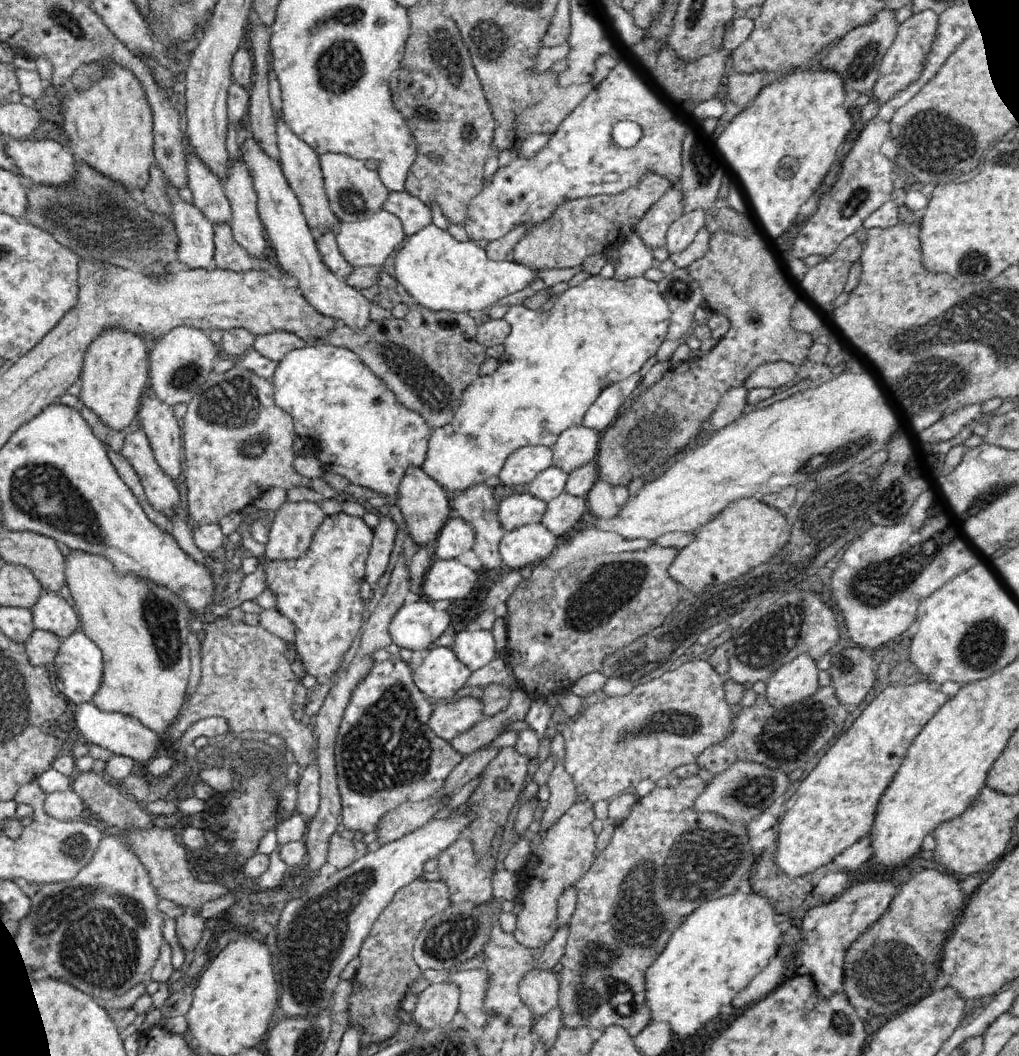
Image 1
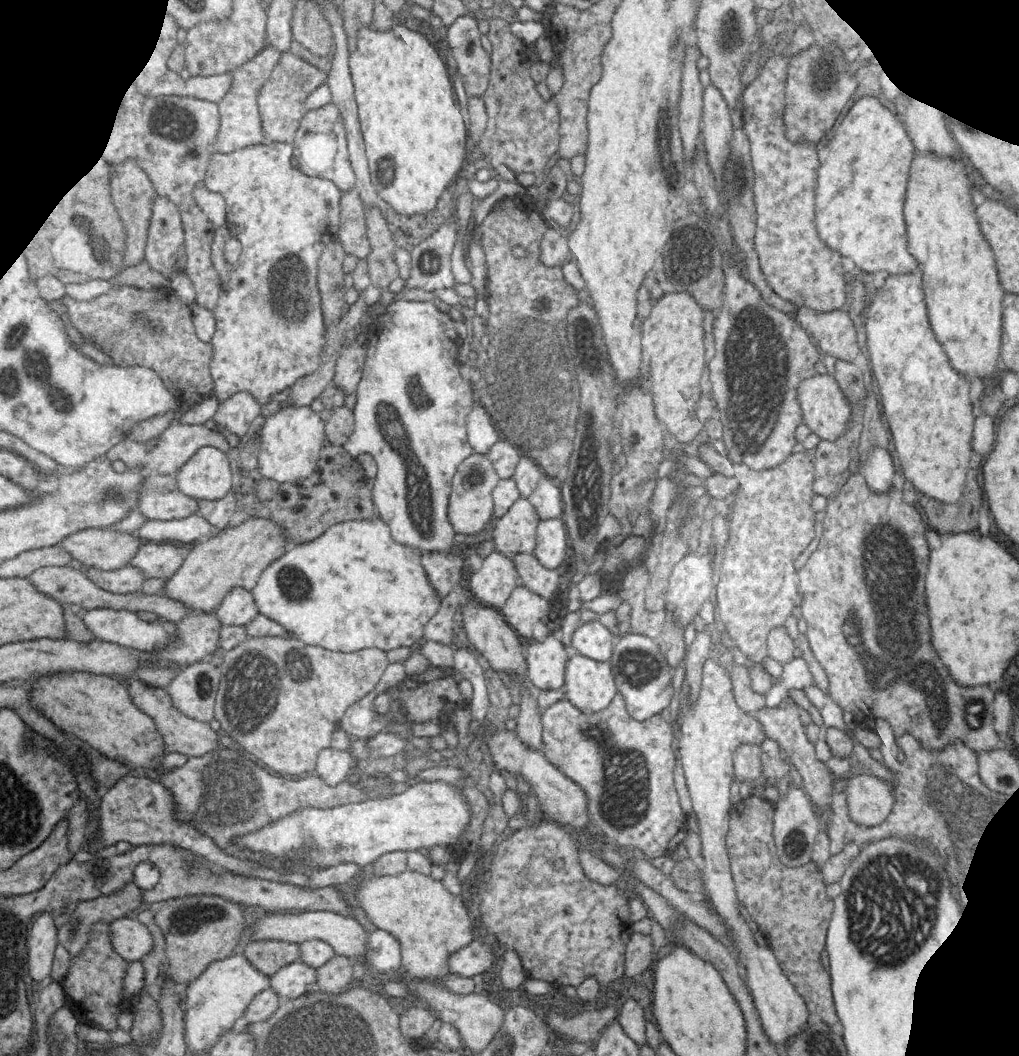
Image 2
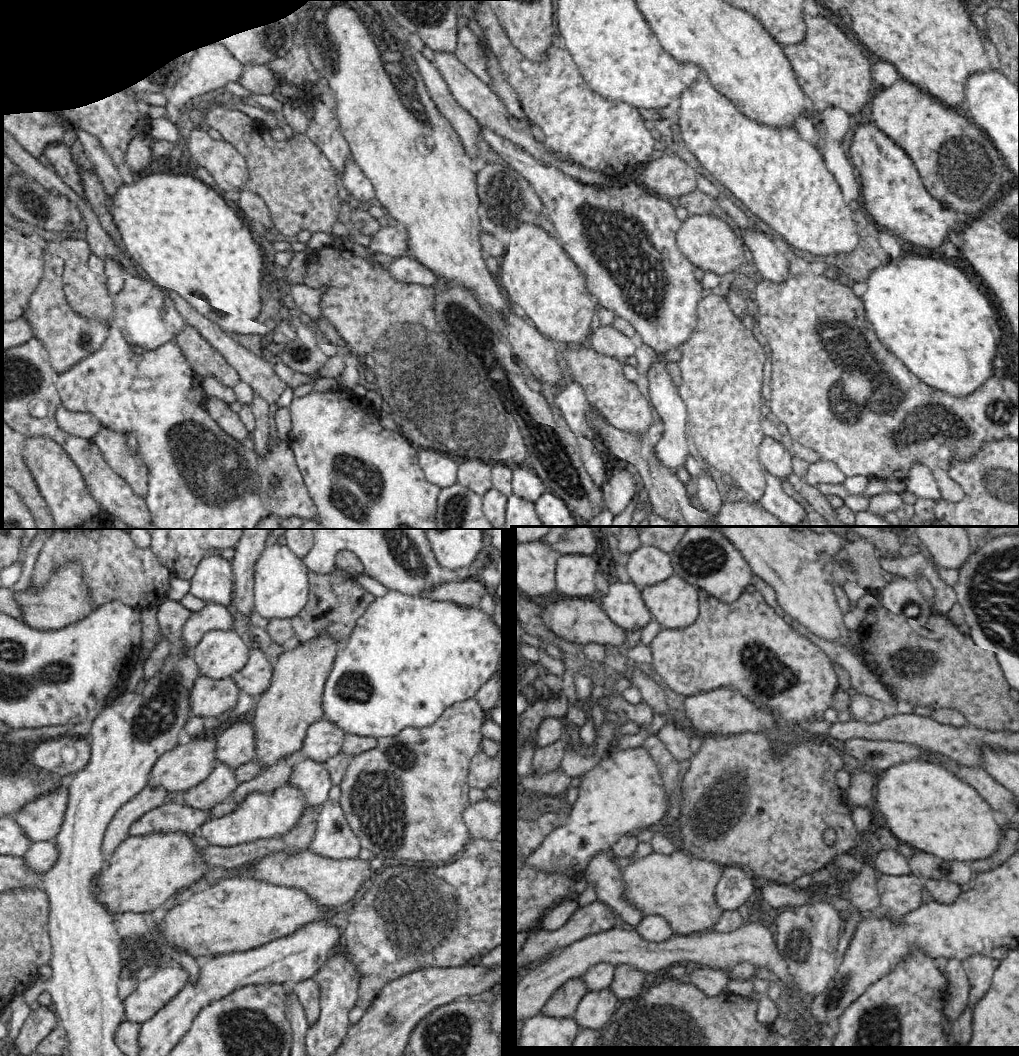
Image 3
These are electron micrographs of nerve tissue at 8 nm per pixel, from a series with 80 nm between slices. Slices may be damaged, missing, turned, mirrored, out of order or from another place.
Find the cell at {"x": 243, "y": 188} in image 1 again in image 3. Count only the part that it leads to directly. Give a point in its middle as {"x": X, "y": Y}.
{"x": 235, "y": 747}

